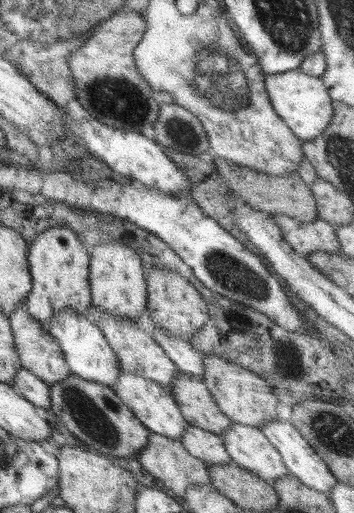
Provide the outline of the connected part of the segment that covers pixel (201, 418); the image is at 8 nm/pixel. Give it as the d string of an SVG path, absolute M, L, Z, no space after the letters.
M178 370L167 389L187 423L222 436L233 425L214 402L203 377L195 378Z

